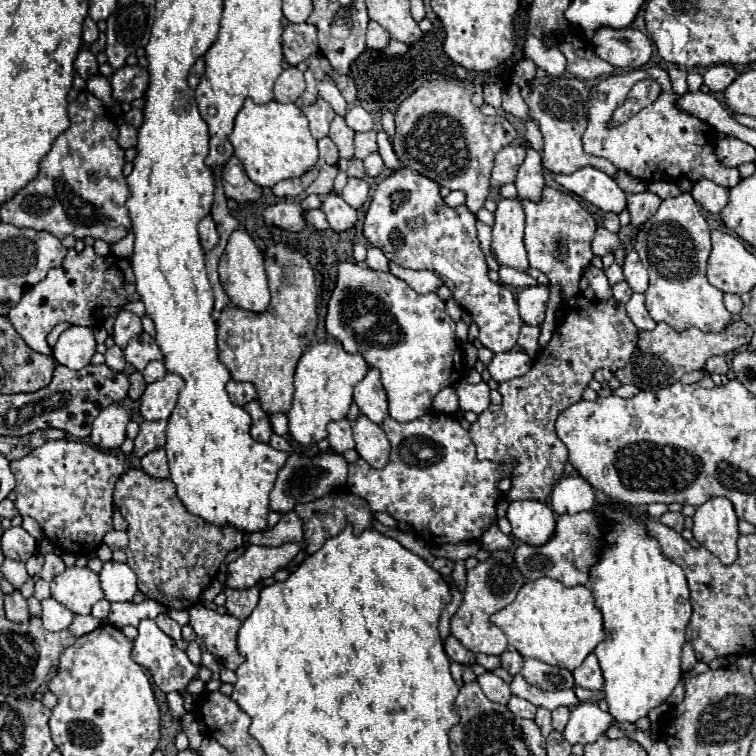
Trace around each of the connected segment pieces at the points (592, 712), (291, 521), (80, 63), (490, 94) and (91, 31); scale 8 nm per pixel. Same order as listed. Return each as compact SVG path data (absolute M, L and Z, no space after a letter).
M581 702L571 708L571 718L563 730L563 736L569 744L589 744L595 742L611 722L611 714L603 712L595 702Z
M285 512L275 528L269 528L265 532L253 532L249 536L249 544L257 546L281 546L287 542L303 544L301 518L295 512Z
M81 50L81 52L77 54L77 58L75 58L75 70L77 70L77 74L79 74L83 80L99 74L99 64L97 64L97 60L95 60L95 54L89 52L89 50Z
M487 84L483 90L483 98L485 98L485 104L493 108L501 108L501 88L497 84Z
M87 16L83 22L83 40L87 44L93 44L97 40L97 24Z

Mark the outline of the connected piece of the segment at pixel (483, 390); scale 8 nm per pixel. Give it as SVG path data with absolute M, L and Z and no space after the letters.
M459 382L459 384L455 384L455 392L459 396L459 408L461 410L471 410L475 414L481 414L491 404L489 386L485 382L479 382L479 384Z

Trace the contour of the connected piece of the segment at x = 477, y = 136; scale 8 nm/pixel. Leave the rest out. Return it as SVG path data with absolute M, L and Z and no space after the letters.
M457 81L425 82L395 114L397 132L393 150L403 166L435 180L449 190L467 192L467 208L475 214L489 194L489 178L495 154L515 140L515 128L501 116L483 116Z

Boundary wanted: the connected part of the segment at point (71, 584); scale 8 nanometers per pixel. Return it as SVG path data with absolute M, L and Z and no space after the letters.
M71 566L51 580L51 596L73 614L91 614L95 602L103 598L99 576L87 566Z

